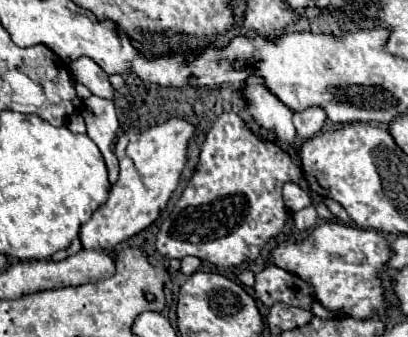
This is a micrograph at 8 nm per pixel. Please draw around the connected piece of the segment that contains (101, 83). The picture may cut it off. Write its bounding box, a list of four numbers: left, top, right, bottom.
[69,57,115,101]

